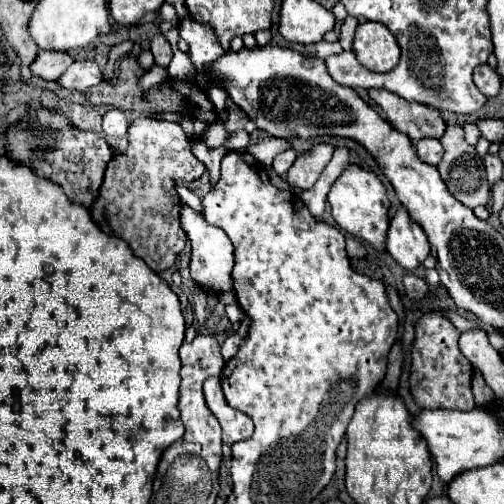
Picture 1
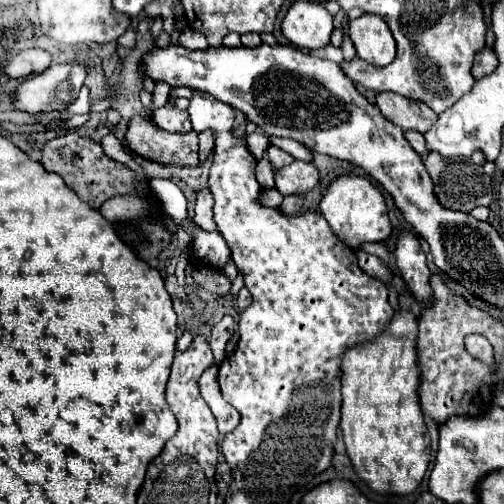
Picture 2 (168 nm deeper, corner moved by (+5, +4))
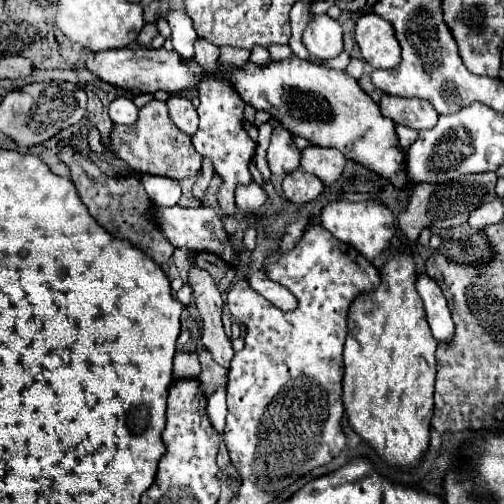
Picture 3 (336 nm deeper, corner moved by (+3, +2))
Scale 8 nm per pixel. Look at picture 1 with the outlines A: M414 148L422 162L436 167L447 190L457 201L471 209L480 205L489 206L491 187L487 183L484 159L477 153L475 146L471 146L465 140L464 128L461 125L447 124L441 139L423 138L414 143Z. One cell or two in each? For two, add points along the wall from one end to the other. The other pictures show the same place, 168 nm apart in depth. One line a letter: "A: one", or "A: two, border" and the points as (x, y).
A: two, border (440, 139), (439, 141), (444, 153), (436, 167)

